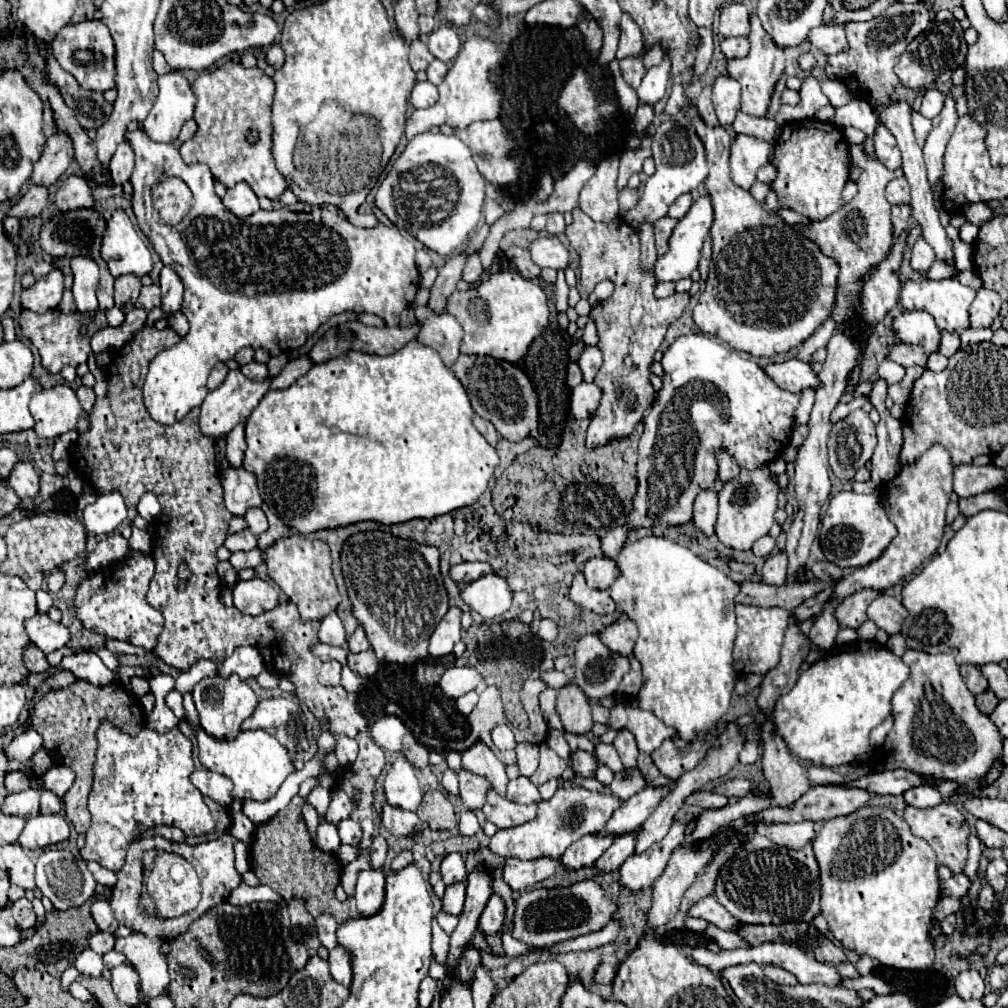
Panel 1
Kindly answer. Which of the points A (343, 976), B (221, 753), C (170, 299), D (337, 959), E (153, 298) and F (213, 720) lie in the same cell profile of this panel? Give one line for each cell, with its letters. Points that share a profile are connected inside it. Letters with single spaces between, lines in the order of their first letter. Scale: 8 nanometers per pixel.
A D
B
C
E
F

